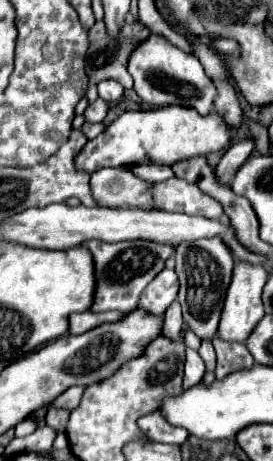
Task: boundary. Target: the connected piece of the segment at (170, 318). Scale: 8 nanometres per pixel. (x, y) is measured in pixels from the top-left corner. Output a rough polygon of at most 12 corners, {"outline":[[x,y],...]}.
{"outline":[[180,304],[164,312],[162,334],[176,340],[182,328]]}

